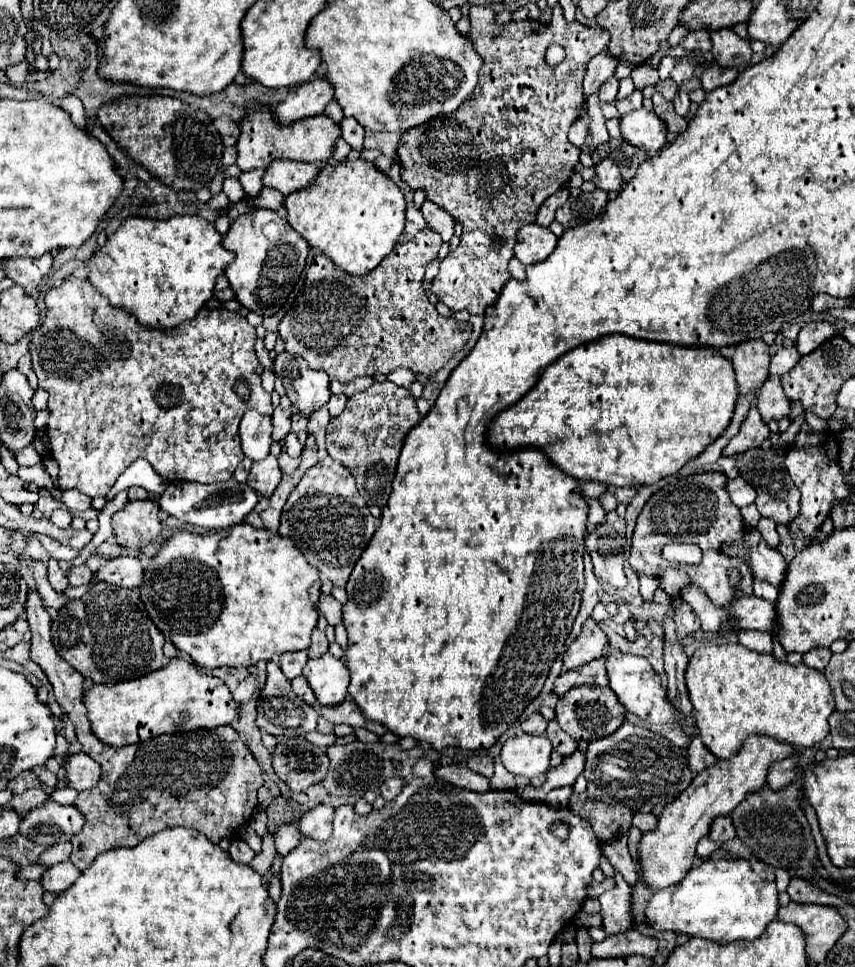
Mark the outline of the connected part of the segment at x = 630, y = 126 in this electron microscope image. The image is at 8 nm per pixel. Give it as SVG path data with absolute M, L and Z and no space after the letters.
M645 108L621 116L621 132L629 144L645 152L659 152L667 144L669 134L667 124L661 122L655 112Z

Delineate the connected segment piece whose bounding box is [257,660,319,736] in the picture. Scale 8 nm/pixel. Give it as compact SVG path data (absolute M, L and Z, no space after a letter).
M271 660L267 662L267 682L265 688L261 690L261 698L259 698L259 716L257 716L257 726L261 730L267 730L269 734L275 736L299 736L299 734L307 734L311 730L317 728L317 718L319 712L305 704L293 690L291 684L287 680L287 676L281 672L281 668Z

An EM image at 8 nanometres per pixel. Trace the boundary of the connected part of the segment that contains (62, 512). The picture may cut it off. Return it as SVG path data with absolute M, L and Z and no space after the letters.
M59 508L51 514L51 522L57 526L57 528L69 528L71 526L71 512L67 512L65 508Z

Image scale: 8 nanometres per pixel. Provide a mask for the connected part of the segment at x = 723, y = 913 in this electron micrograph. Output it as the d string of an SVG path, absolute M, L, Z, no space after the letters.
M751 856L747 860L705 860L697 868L691 868L679 884L655 892L645 914L647 922L657 930L673 930L677 934L727 944L759 938L767 924L777 918L777 910L779 892L775 886L775 870Z

